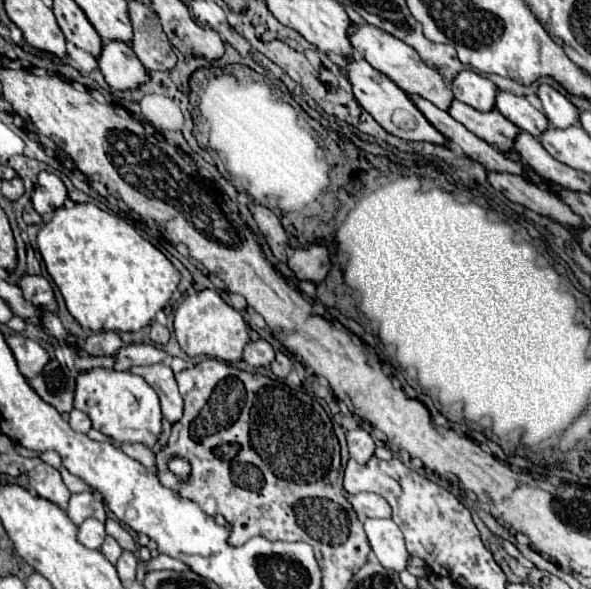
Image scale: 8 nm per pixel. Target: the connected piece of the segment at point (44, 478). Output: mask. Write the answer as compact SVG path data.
M49 464L37 466L33 472L29 472L29 482L31 482L31 490L39 498L45 498L45 500L57 504L59 508L67 510L71 492L67 490L67 486L61 480L61 474L53 466L49 466Z

